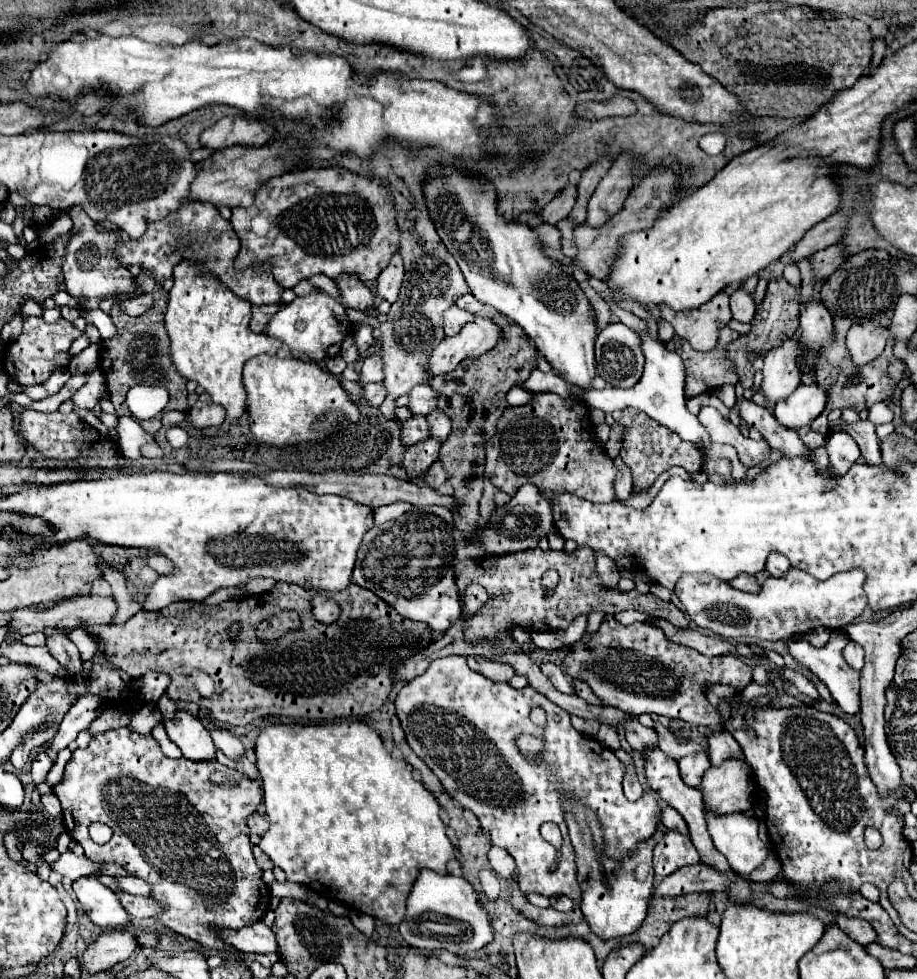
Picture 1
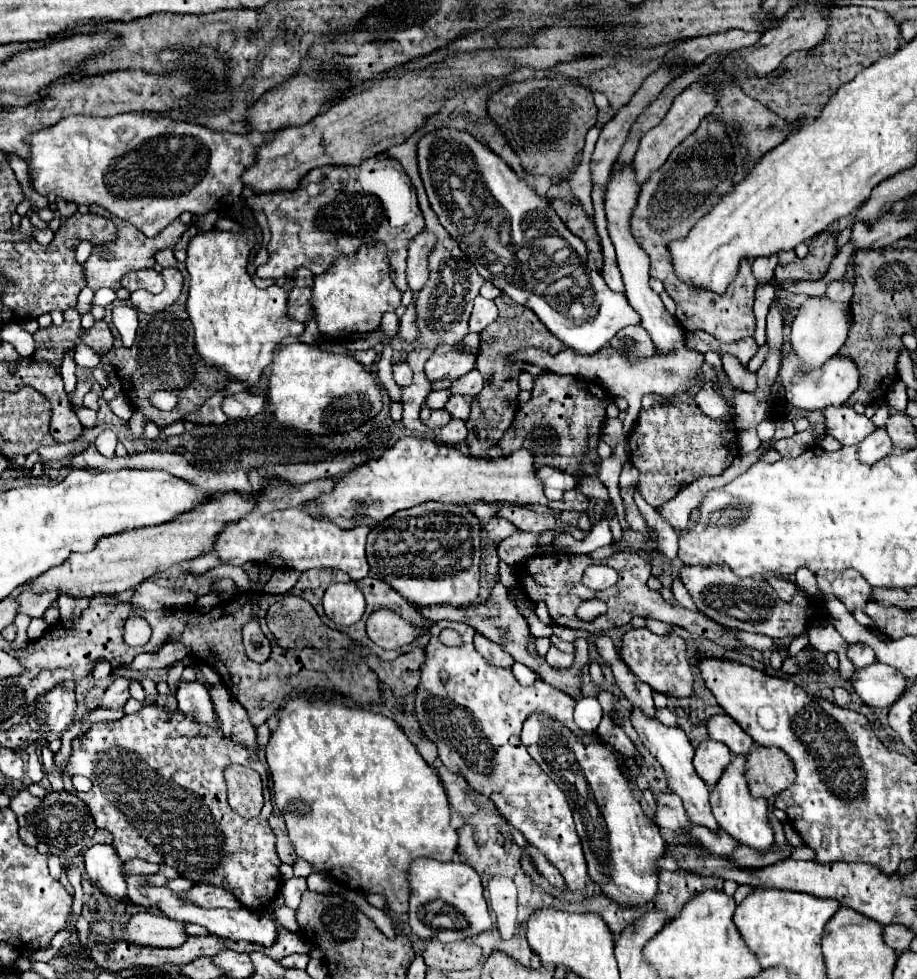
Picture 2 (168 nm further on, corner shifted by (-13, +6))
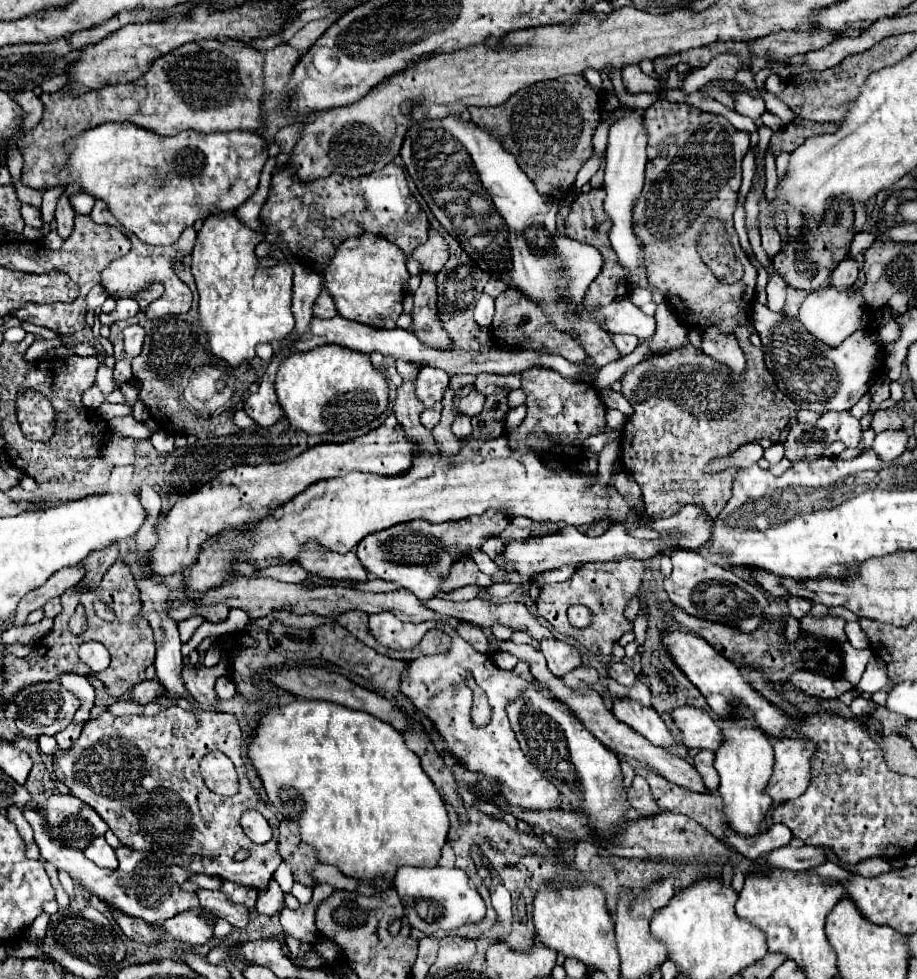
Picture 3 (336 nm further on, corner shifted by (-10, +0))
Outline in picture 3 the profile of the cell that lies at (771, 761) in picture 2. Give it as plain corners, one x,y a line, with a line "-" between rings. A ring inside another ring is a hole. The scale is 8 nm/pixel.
775,739
775,767
765,793
775,803
799,797
809,787
809,763
813,759
813,743
809,739

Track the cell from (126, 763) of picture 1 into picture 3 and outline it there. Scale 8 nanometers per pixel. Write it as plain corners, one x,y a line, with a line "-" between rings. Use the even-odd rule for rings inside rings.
167,707
159,715
127,715
115,717
111,713
101,713
97,719
85,723
79,739
69,749
57,749
53,755
55,777
65,783
77,799
89,803
107,823
109,829
119,837
119,841
135,851
165,851
167,861
171,865
179,865
193,873
217,875
221,879
229,879
239,885
255,887
259,891
267,889
269,879
273,877
275,869
283,861
277,851
277,817
267,809
261,797
255,793
247,777
239,777
241,789
233,797
215,795
205,785
203,777
199,775
199,761
209,751
219,749
225,753
237,767
237,771
245,769
245,755
243,755
243,739
241,729
235,715
227,713
209,713
199,707
193,711
183,711
181,707
-
255,809
259,811
273,829
273,839
265,845
255,845
241,829
239,817
241,813
-
239,849
249,849
251,855
245,861
235,861
235,853

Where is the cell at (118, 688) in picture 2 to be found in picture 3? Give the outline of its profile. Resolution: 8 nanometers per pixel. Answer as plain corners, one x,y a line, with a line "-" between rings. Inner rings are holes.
153,679
153,681
143,681
137,687
133,687
131,699
139,701
141,705
147,705
147,703
151,703
155,697
159,697
163,693
165,693
165,687
161,687
161,683
157,683
157,679

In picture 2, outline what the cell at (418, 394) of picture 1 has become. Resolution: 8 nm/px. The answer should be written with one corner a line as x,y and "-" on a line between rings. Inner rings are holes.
472,369
464,377
458,377
456,381
452,381
448,391
452,395
478,395
482,391
482,387
484,387
484,381
482,381
480,373
476,369

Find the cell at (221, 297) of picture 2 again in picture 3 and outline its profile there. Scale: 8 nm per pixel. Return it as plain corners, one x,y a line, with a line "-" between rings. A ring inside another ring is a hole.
233,213
209,215
203,221
201,231
197,233
197,243
193,249
193,277
199,289
199,321
209,335
211,353
219,359
225,359
231,367
241,363
251,363
255,359
255,347
259,343
271,343
273,339
285,339
295,329
295,319
291,313
293,297
293,267
291,263
279,261
277,267
261,267
255,247
265,239
263,231
249,229

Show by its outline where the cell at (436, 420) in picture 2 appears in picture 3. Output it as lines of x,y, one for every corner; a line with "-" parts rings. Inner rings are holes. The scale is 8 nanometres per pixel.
435,403
431,409
425,409
421,413
421,423
427,427
427,429
433,429
441,419
441,403

